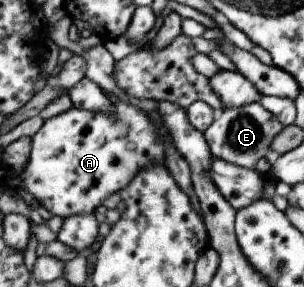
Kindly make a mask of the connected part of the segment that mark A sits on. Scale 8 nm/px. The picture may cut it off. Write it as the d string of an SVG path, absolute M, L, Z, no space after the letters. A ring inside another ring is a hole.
M105 94L112 102L112 112L88 112L70 107L68 110L43 120L40 130L31 137L31 148L24 171L18 173L22 187L43 206L50 215L62 220L77 214L93 214L104 198L126 188L136 170L144 170L164 162L164 142L160 140L156 124L138 108L120 102L116 96Z

